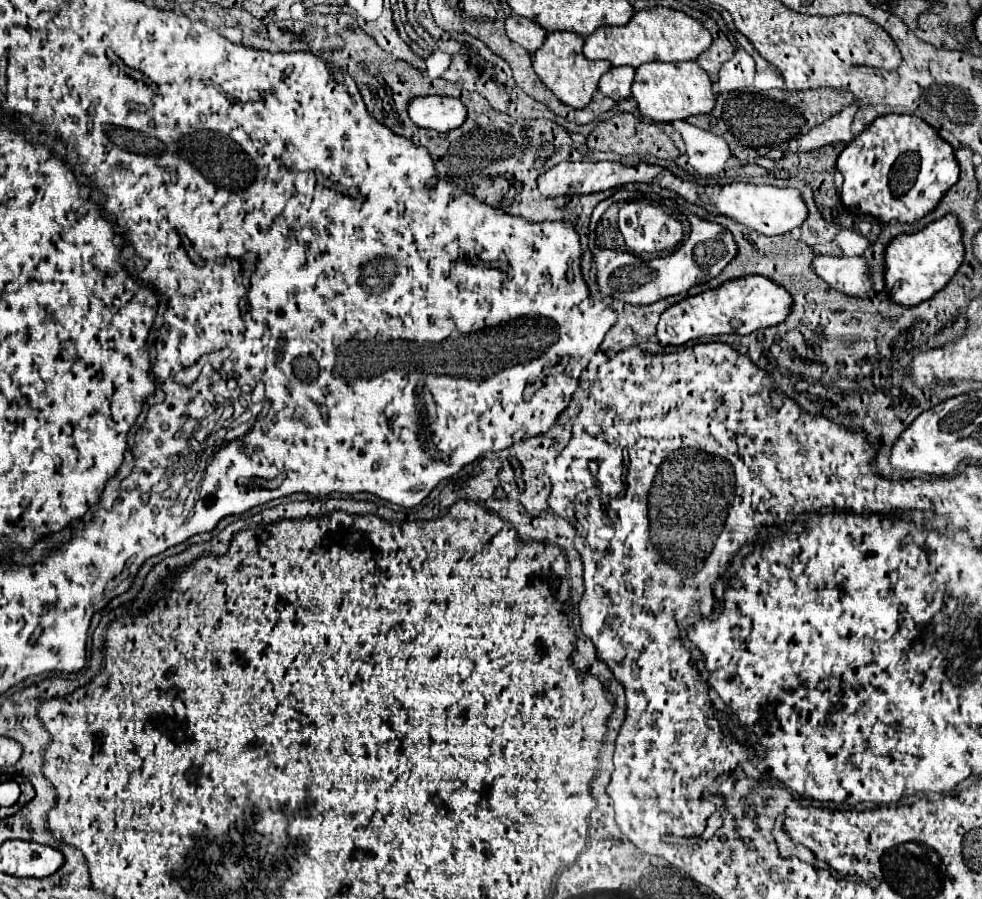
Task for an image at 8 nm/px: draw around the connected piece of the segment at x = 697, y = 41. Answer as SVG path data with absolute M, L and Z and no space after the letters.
M648 8L636 12L626 26L618 28L598 28L584 40L584 56L588 60L608 60L612 66L632 66L638 68L646 62L678 62L696 60L706 48L710 48L710 32L694 18L684 12L670 8Z

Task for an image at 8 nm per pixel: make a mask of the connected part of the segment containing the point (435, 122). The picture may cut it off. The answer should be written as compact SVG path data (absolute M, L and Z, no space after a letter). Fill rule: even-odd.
M418 96L408 106L410 120L416 126L436 132L448 132L466 120L466 108L458 98L450 96Z

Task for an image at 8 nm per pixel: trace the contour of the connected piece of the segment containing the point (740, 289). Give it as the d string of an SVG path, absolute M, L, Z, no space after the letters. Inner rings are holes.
M746 276L738 280L724 282L714 290L704 290L702 294L688 296L678 304L662 312L656 338L662 346L682 346L688 340L716 334L750 334L760 328L780 324L790 312L790 294L764 276Z

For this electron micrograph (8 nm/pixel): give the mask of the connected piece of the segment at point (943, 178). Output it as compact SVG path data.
M886 114L864 128L840 154L838 170L844 176L840 198L852 214L870 214L882 224L892 220L916 224L930 214L946 190L958 182L954 148L932 126L914 116Z

